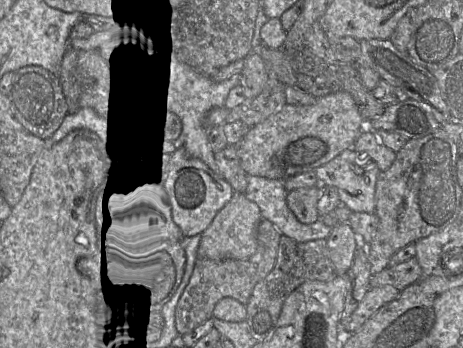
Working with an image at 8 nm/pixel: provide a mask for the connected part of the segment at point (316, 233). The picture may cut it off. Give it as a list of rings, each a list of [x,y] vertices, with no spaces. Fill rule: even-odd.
[[[248,174],[246,180],[245,197],[259,207],[262,217],[271,222],[283,236],[297,242],[328,238],[332,228],[320,219],[312,224],[303,224],[295,217],[287,205],[288,192],[283,181]]]

